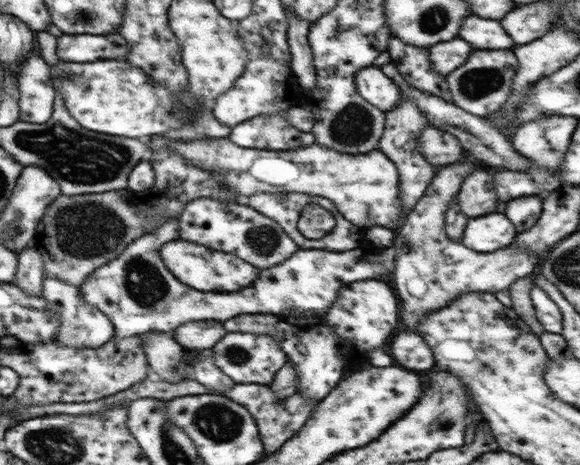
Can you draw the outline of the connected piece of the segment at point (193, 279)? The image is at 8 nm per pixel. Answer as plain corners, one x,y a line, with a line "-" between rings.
182,238
167,242
160,253
166,267
178,281
184,282
196,290
202,290
202,292
236,292
244,286
250,286
260,274
260,270
256,266
250,266
248,262
244,262
242,258
238,258
234,254
210,250
206,246
198,246
194,242
186,242

